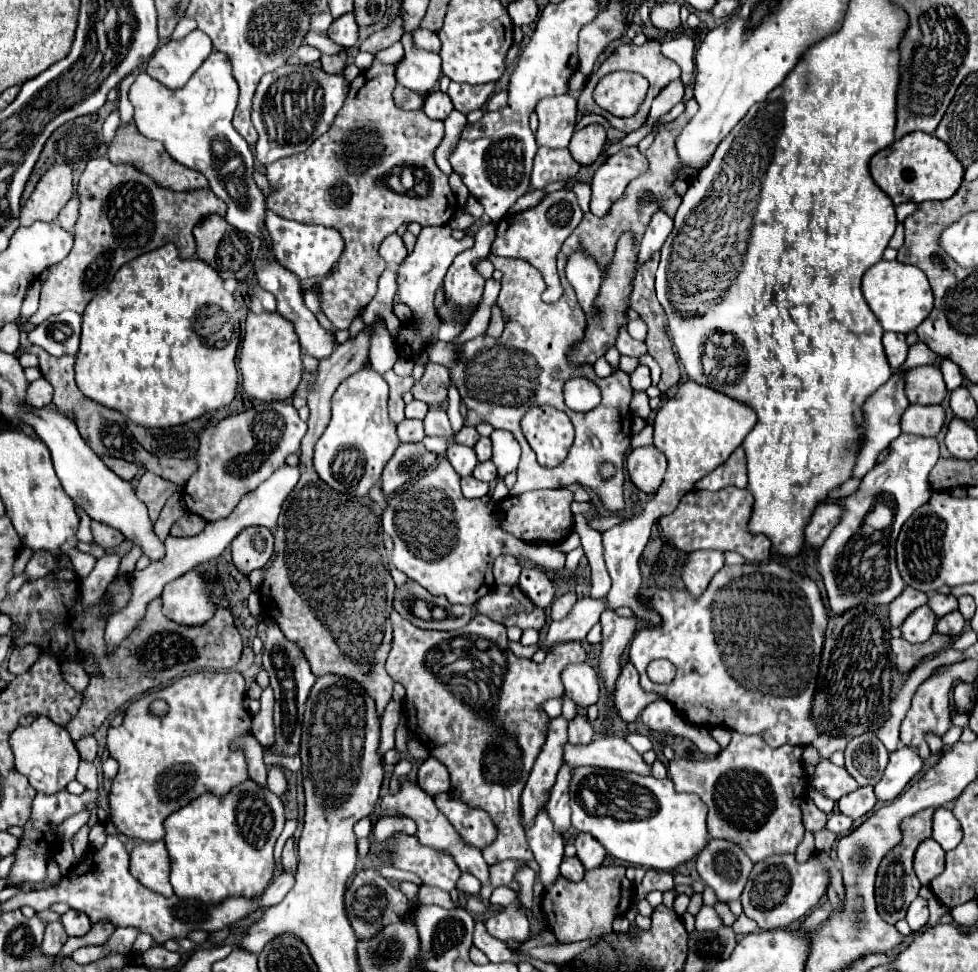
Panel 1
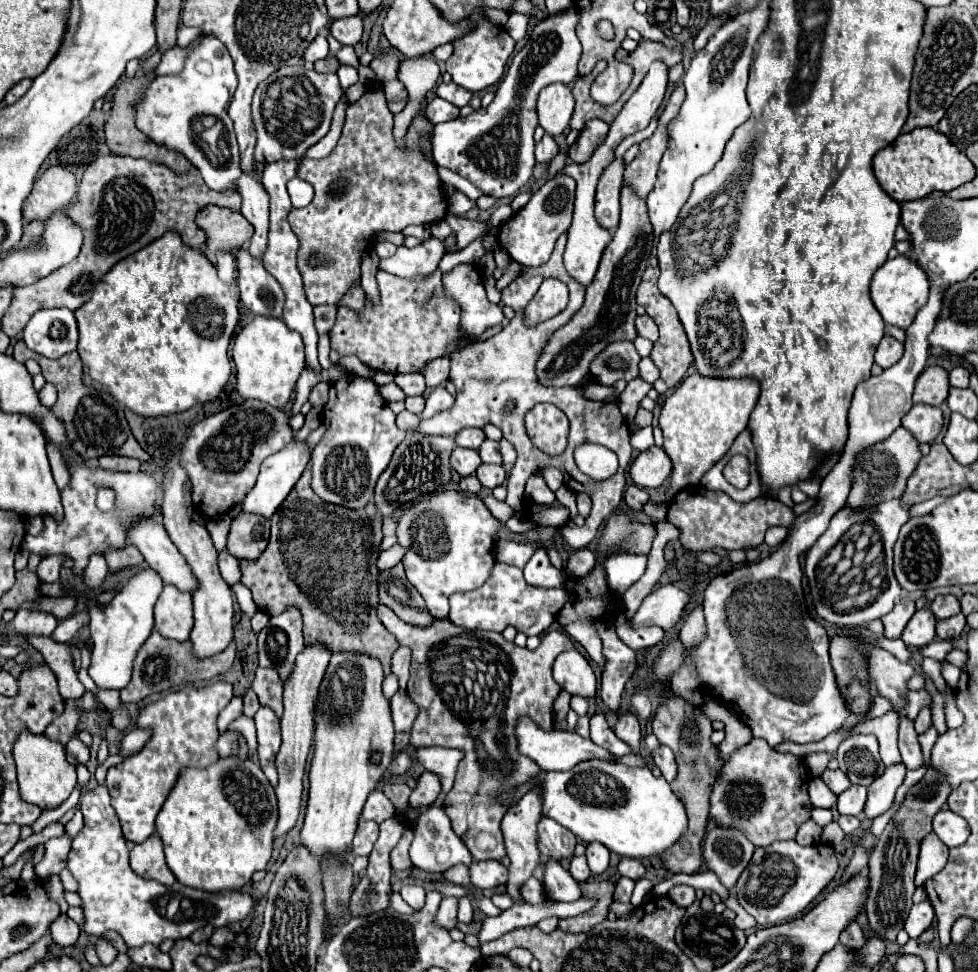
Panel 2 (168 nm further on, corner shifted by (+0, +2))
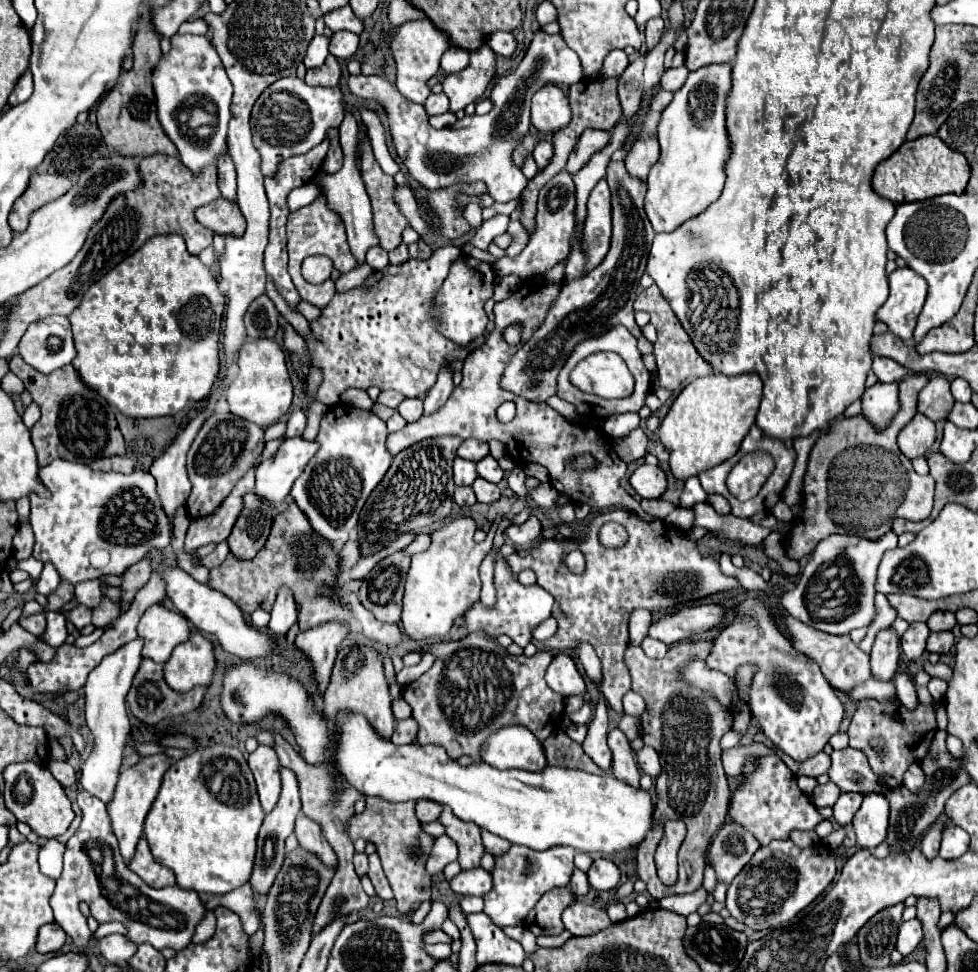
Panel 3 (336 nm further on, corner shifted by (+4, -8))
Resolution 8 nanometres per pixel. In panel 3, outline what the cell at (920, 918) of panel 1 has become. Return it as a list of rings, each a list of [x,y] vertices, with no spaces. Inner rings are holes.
[[[913,918],[909,922],[903,922],[901,928],[899,928],[899,936],[897,936],[897,950],[903,956],[907,956],[917,948],[917,944],[921,940],[923,940],[923,924],[921,924],[921,920]]]

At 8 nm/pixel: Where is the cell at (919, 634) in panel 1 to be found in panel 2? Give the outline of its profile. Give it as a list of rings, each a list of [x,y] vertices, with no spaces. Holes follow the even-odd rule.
[[[929,608],[917,610],[913,614],[913,618],[909,620],[909,624],[905,626],[901,640],[907,646],[923,648],[923,646],[927,646],[929,642],[935,640],[935,624],[937,624],[937,618],[929,612]]]

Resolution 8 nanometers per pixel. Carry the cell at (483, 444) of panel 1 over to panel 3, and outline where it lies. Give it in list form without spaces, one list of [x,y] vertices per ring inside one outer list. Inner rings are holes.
[[[491,454],[485,456],[485,458],[481,458],[481,460],[477,462],[477,474],[479,474],[481,478],[489,480],[489,482],[495,482],[495,484],[503,478],[503,470],[499,468],[497,460],[495,460]]]

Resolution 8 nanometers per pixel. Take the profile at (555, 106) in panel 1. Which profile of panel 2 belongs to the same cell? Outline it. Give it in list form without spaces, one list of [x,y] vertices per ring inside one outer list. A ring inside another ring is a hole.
[[[551,84],[543,88],[537,98],[539,126],[551,136],[561,136],[569,126],[573,106],[575,106],[575,100],[569,86]]]

